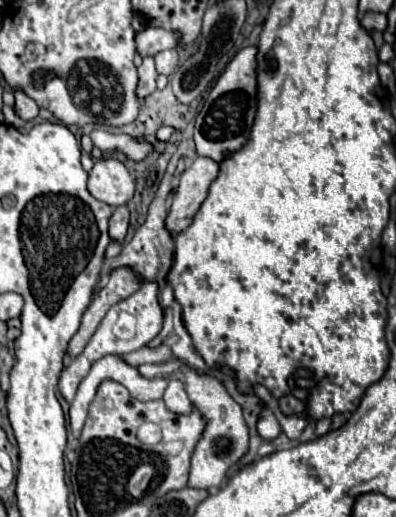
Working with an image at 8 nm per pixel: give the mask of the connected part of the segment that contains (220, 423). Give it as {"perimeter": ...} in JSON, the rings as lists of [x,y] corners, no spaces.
{"perimeter":[[[186,364],[180,366],[180,372],[184,376],[188,398],[192,400],[192,404],[198,406],[198,410],[206,418],[206,430],[192,454],[188,486],[190,488],[220,486],[222,480],[226,478],[228,468],[234,466],[248,452],[248,426],[242,416],[242,406],[226,392],[224,384],[218,378],[214,378],[210,374],[200,374]]]}

